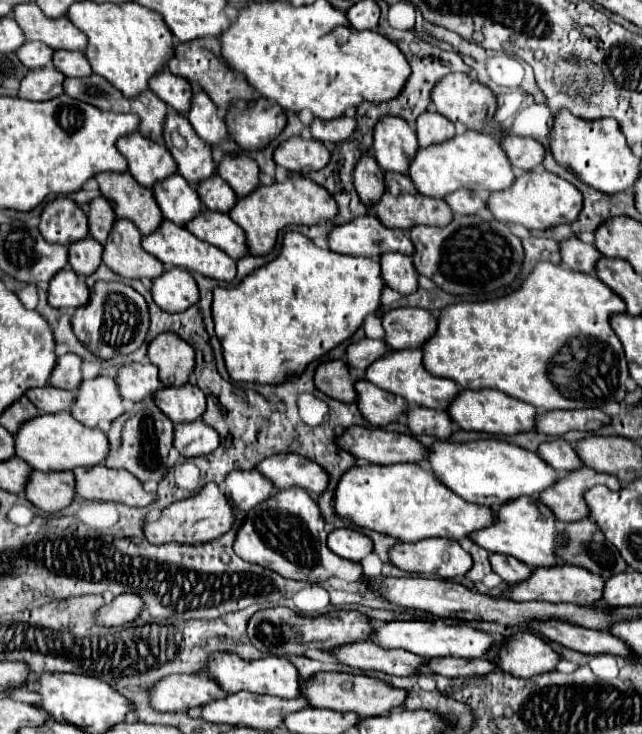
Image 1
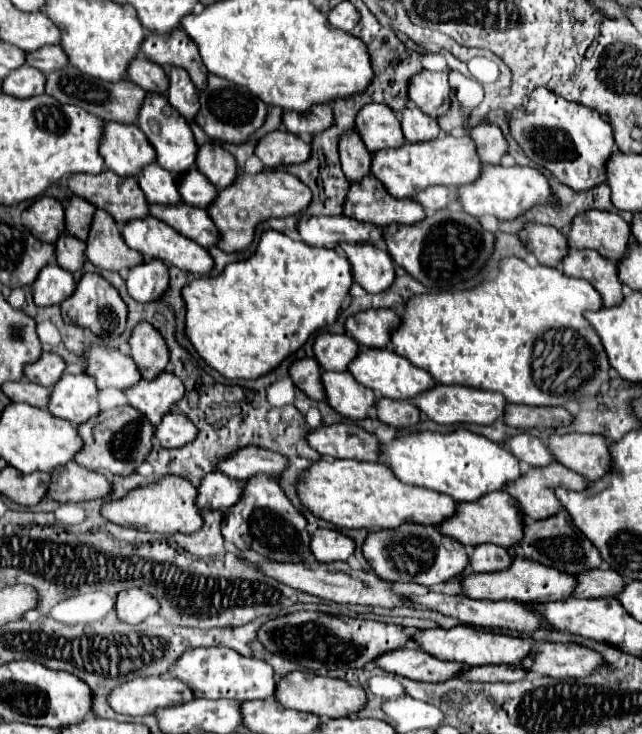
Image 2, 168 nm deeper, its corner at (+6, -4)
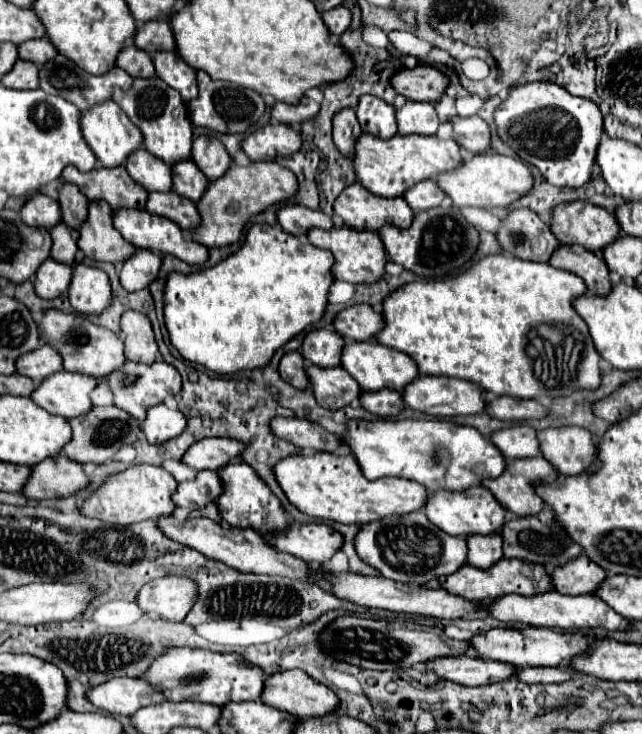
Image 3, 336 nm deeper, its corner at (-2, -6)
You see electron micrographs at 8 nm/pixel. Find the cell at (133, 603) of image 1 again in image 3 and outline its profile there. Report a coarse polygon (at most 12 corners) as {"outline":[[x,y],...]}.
{"outline":[[163,576],[137,596],[143,612],[181,622],[199,596],[187,576]]}

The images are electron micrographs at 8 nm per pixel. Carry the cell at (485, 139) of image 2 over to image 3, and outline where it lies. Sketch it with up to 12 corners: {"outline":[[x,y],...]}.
{"outline":[[453,116],[453,140],[467,154],[489,150],[489,126],[479,116]]}

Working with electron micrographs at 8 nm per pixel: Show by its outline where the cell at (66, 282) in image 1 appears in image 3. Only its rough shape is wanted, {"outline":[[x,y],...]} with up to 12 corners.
{"outline":[[51,258],[35,272],[35,292],[57,298],[67,292],[71,266]]}

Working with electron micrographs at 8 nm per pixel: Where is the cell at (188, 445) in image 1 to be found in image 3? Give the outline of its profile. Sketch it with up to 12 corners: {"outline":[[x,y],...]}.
{"outline":[[165,404],[147,410],[141,432],[149,444],[179,436],[185,416]]}

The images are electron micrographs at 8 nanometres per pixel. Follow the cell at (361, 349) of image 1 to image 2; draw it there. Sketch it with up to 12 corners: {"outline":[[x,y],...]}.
{"outline":[[321,334],[315,360],[345,372],[361,346],[347,334]]}

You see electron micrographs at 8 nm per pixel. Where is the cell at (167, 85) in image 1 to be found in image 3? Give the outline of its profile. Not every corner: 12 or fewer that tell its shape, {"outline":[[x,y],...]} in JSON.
{"outline":[[137,46],[117,54],[119,68],[129,76],[155,76],[151,54]]}

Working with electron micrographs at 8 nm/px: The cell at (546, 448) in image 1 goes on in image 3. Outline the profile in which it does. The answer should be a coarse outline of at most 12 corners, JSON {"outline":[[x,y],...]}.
{"outline":[[525,424],[493,432],[505,460],[541,452],[537,432]]}

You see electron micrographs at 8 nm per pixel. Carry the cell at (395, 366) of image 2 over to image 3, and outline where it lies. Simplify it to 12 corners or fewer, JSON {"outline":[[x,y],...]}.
{"outline":[[351,342],[341,366],[363,390],[401,392],[419,376],[407,354]]}

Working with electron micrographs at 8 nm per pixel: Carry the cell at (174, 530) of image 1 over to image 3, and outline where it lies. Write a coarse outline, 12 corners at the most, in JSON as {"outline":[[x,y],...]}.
{"outline":[[161,466],[115,472],[81,504],[107,524],[175,512],[175,478]]}

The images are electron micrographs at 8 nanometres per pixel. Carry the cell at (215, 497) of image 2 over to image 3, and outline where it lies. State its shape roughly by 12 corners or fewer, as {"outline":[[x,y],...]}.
{"outline":[[201,470],[193,480],[177,484],[171,496],[174,516],[217,500],[221,480],[217,472]]}

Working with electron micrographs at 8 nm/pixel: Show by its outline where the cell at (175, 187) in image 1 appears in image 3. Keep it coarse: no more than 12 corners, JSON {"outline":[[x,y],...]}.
{"outline":[[143,148],[127,156],[129,176],[149,192],[169,192],[171,168]]}

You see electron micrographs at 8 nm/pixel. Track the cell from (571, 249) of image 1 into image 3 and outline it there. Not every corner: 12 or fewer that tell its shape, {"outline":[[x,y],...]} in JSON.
{"outline":[[527,208],[511,210],[495,238],[503,254],[547,262],[559,246]]}

